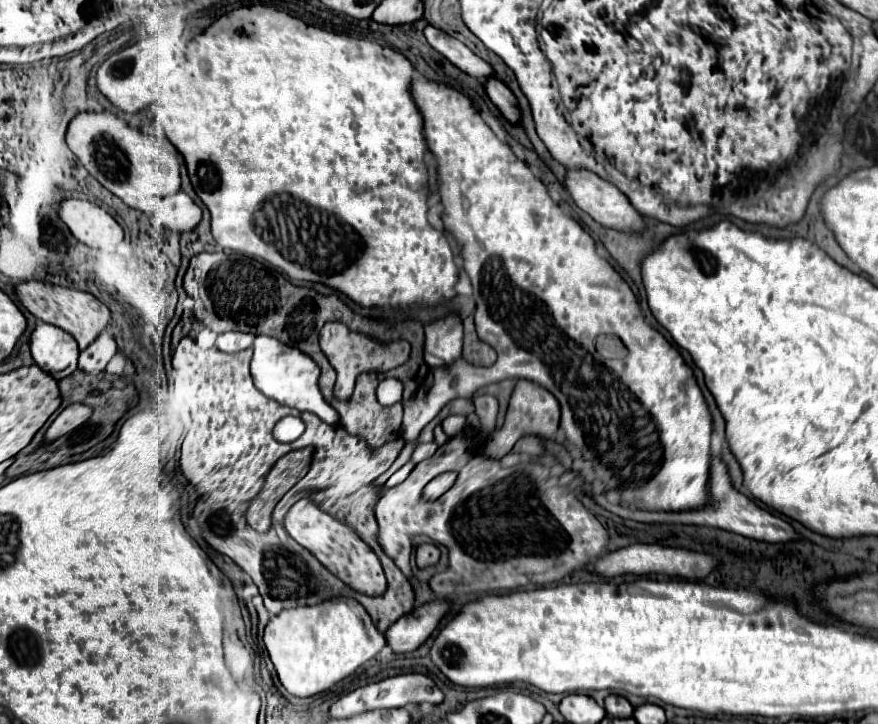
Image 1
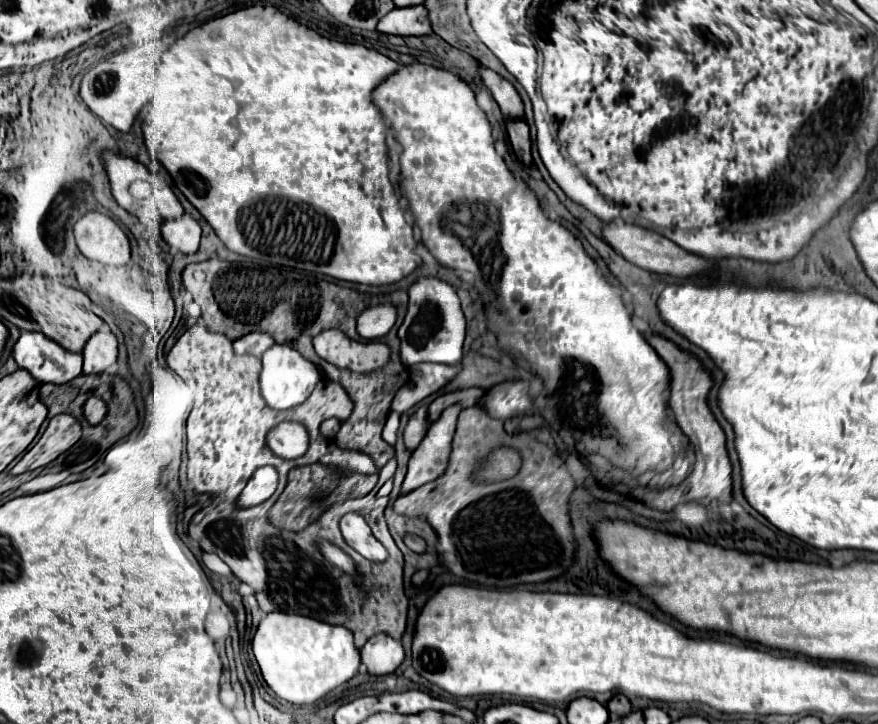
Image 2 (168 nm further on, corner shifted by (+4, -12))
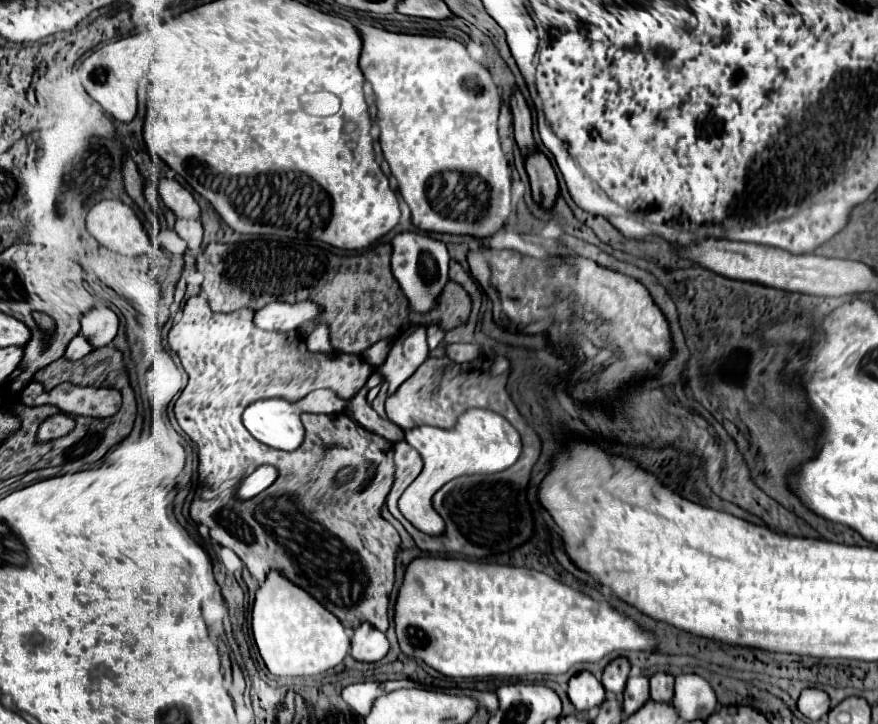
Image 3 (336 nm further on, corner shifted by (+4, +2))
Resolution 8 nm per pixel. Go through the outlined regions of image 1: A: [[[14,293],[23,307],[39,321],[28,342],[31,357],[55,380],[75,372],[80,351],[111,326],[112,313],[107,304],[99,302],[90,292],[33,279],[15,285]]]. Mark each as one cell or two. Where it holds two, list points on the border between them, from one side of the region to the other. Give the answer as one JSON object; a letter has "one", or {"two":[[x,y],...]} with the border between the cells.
{"A":{"two":[[39,322],[42,320],[64,329],[76,341],[77,347],[80,350]]}}

